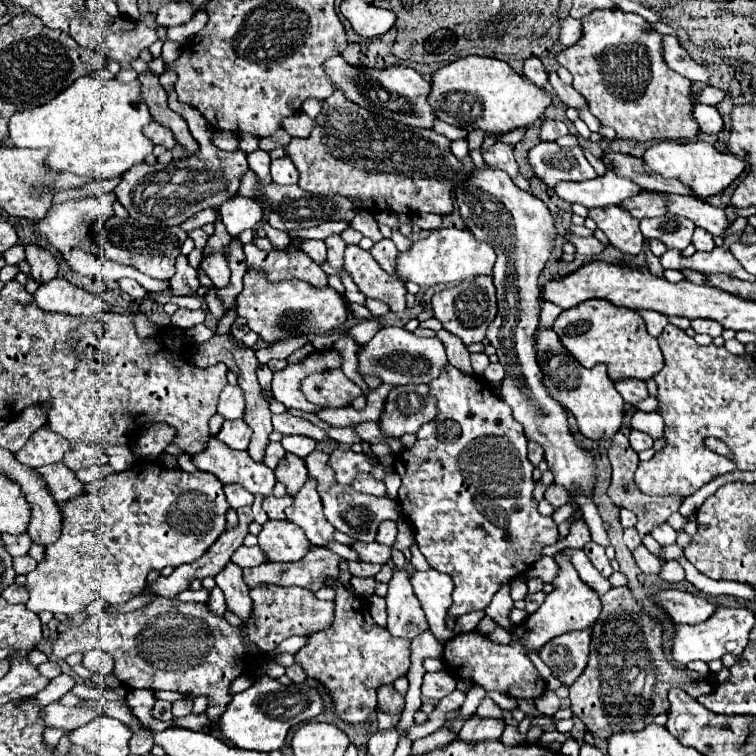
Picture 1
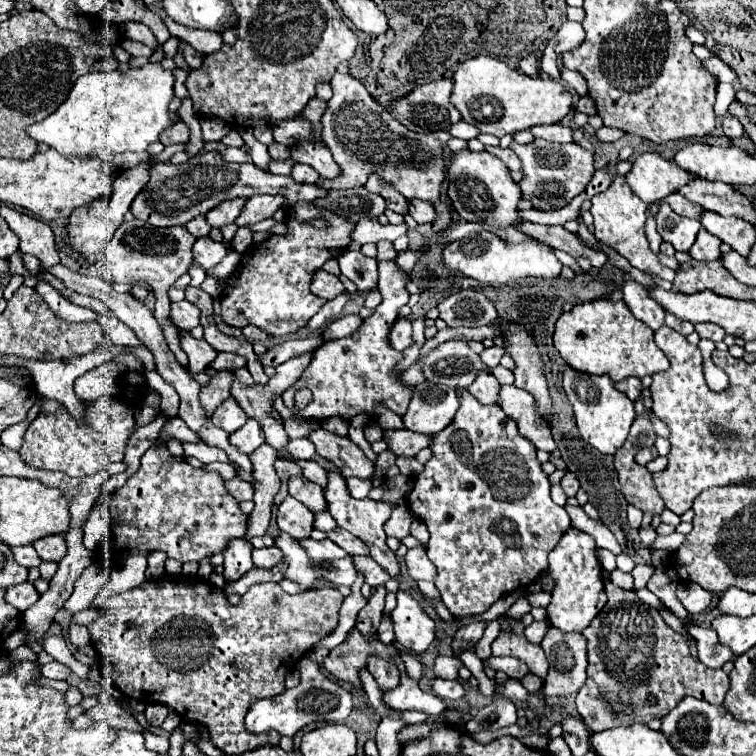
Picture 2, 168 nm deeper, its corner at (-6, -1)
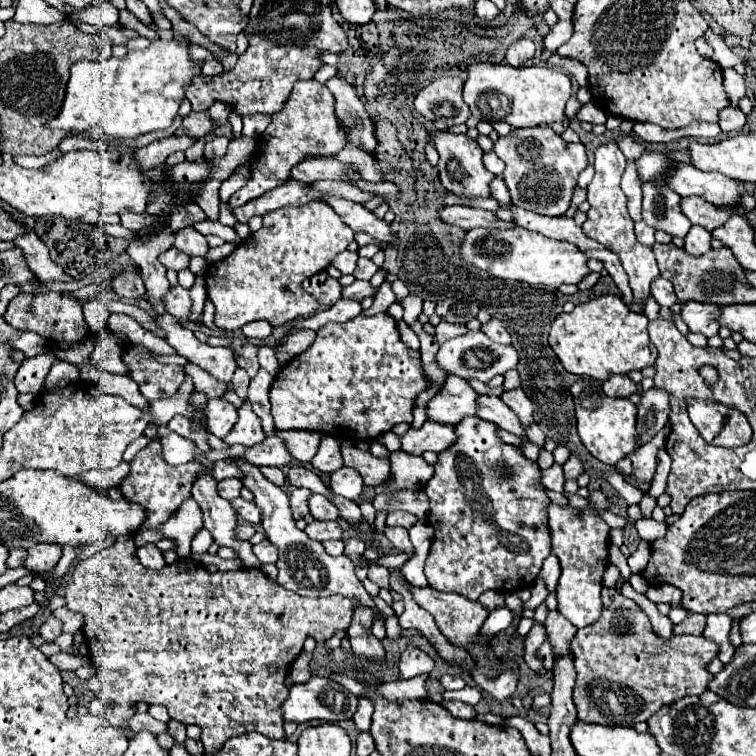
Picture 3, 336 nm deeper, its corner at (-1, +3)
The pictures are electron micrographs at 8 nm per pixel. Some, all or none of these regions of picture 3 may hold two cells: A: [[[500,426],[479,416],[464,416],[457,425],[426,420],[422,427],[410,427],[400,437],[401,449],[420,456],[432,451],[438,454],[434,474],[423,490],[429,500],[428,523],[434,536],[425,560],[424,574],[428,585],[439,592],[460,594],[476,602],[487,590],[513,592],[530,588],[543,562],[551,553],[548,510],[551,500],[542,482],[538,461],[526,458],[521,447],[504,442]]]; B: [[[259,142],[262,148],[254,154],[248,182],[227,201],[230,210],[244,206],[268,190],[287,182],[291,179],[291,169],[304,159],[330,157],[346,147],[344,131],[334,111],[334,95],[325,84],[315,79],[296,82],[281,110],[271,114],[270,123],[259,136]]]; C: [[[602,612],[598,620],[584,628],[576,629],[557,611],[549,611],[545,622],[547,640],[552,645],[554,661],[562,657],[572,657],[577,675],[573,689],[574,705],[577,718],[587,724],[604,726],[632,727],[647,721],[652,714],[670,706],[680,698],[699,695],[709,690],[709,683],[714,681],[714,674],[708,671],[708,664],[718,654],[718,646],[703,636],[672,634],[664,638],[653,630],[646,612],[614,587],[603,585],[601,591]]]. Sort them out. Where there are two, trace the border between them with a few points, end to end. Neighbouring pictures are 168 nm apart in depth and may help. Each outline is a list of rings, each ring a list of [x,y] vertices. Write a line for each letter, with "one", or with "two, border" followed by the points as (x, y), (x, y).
A: two, border (454, 425), (454, 441), (436, 452)
B: one
C: two, border (577, 629), (570, 641), (571, 656)

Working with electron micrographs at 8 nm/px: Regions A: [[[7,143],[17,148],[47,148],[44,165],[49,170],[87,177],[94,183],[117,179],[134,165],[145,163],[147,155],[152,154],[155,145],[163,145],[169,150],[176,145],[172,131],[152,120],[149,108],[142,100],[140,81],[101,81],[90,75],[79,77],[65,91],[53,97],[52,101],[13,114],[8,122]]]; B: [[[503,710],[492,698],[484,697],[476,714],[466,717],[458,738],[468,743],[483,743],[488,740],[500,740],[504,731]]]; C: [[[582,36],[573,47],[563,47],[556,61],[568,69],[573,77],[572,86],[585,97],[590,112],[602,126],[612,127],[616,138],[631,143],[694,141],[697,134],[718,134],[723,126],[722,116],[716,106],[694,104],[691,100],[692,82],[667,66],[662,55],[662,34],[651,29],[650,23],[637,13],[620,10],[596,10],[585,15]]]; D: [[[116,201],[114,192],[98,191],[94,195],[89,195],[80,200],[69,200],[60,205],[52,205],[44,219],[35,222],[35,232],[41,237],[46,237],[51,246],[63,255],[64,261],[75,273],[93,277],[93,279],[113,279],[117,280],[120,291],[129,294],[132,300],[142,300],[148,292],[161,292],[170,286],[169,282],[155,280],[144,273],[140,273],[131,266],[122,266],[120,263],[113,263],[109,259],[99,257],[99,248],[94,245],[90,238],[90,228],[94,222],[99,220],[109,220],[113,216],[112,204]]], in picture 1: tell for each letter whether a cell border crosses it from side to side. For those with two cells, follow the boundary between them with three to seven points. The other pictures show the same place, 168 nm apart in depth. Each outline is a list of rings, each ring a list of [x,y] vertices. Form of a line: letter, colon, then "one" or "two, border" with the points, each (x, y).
A: two, border (152, 120), (141, 131), (154, 145)
B: two, border (476, 714), (490, 718), (493, 717), (503, 722)
C: two, border (693, 103), (691, 115), (697, 124), (698, 132)
D: two, border (117, 280), (121, 277), (132, 277), (148, 291)

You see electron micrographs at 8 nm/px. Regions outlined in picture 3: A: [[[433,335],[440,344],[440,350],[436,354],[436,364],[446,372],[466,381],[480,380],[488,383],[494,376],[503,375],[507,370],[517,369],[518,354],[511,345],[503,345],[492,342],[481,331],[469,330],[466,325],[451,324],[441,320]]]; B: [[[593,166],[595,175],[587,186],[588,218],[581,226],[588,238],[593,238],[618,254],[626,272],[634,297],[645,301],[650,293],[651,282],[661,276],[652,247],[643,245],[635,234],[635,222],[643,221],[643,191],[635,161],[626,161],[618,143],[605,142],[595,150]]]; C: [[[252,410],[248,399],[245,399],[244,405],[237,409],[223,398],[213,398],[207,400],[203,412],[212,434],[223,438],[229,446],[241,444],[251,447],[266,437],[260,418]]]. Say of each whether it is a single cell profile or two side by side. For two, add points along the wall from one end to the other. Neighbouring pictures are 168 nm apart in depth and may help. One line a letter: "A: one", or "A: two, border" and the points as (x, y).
A: two, border (469, 330), (466, 333), (446, 339), (440, 345)
B: two, border (627, 161), (620, 178), (620, 186), (626, 196), (628, 213), (634, 222)
C: two, border (237, 409), (237, 420), (224, 438)

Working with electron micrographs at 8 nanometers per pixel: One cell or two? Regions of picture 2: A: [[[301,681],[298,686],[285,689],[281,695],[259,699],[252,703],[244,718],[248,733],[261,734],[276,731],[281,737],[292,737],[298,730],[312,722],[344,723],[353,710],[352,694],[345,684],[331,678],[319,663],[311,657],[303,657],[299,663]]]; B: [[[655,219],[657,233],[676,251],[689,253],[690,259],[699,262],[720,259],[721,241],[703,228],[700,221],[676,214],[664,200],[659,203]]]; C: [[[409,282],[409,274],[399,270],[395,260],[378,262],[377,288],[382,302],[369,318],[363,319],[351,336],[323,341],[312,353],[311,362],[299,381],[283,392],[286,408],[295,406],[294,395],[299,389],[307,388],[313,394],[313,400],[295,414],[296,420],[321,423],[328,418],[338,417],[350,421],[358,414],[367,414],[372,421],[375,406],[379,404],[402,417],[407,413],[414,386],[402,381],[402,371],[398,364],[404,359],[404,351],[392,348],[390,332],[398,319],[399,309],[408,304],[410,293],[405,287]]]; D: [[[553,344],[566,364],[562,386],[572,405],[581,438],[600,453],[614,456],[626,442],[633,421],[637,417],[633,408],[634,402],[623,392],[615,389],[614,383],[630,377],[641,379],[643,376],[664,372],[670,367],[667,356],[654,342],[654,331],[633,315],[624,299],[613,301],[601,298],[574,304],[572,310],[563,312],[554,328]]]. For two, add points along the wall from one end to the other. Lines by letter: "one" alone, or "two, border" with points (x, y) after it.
A: one
B: two, border (702, 227), (696, 233), (688, 252)
C: one
D: two, border (566, 366), (568, 365), (579, 371), (592, 374), (605, 373), (614, 382)

